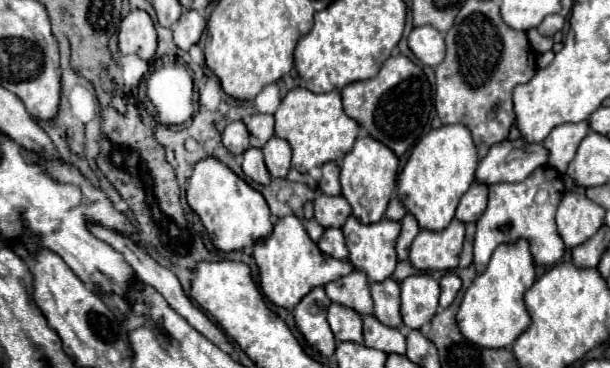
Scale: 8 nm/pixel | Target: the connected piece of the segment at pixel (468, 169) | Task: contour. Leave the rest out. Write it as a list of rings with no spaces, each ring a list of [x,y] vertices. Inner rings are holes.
[[[442,125],[418,141],[398,175],[398,197],[422,229],[442,231],[454,219],[460,197],[474,183],[478,161],[478,151],[474,149],[474,139],[466,125]]]

